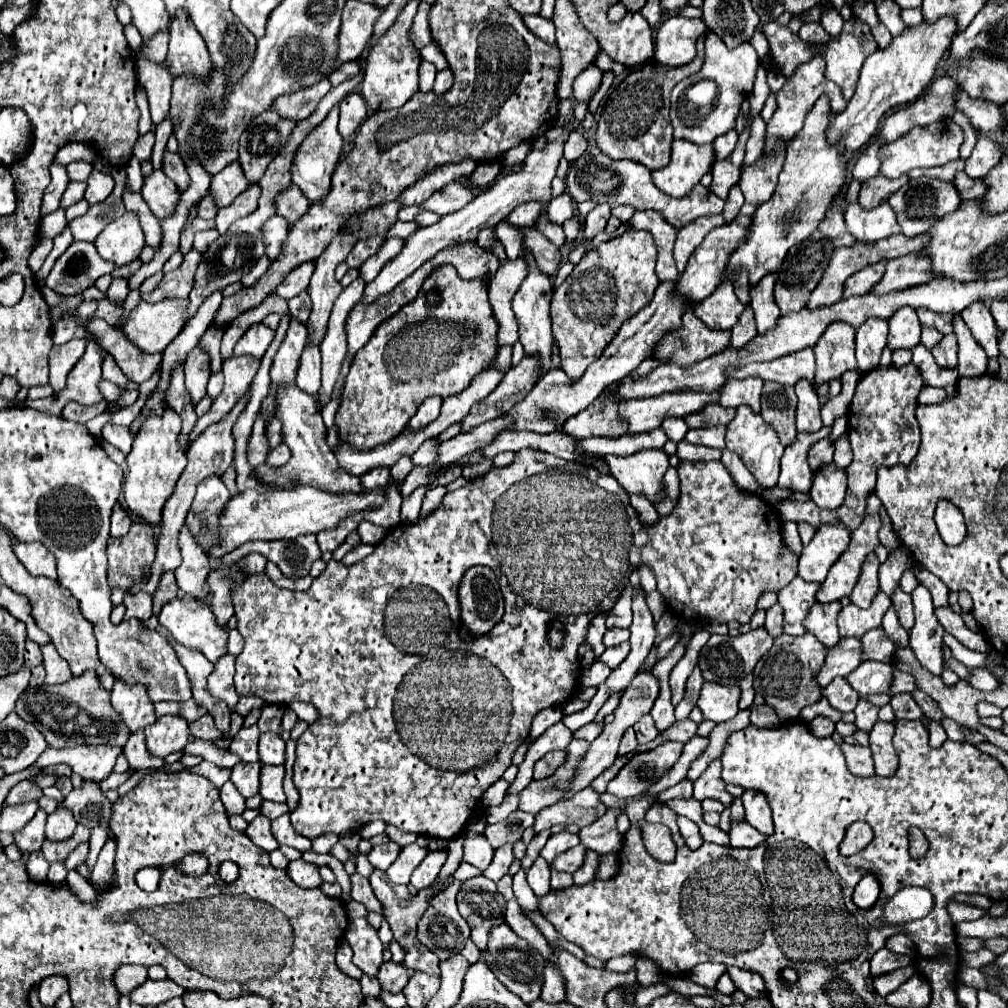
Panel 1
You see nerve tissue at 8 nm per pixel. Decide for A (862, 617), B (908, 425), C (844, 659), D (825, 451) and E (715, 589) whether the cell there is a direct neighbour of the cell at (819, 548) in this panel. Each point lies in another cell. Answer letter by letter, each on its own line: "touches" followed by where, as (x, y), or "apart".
A: apart
B: touches (835, 524)
C: apart
D: apart
E: touches (797, 565)

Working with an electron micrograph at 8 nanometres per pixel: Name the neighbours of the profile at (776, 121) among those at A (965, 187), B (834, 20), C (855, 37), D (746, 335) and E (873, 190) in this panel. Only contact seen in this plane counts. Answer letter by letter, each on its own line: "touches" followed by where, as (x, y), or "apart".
A: apart
B: apart
C: touches (832, 80)
D: apart
E: apart

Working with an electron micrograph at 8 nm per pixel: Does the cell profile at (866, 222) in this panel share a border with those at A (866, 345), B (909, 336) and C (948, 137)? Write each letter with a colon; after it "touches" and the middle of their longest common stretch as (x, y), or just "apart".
A: apart
B: apart
C: apart

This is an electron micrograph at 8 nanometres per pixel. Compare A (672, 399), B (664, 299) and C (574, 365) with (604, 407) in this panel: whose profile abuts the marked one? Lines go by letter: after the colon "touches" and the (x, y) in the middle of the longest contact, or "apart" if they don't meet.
A: touches (621, 418)
B: touches (584, 408)
C: apart

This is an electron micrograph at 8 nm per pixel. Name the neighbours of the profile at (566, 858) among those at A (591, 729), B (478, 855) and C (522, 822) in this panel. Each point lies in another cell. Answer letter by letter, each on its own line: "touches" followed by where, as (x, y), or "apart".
A: apart
B: apart
C: apart

